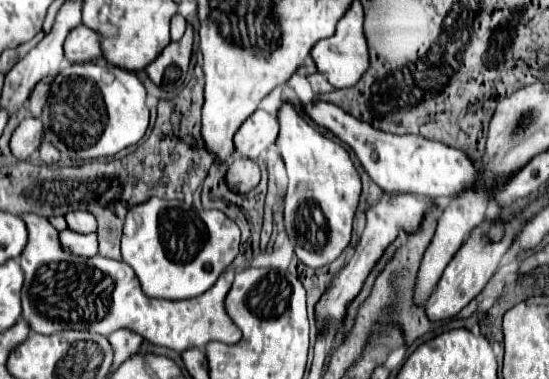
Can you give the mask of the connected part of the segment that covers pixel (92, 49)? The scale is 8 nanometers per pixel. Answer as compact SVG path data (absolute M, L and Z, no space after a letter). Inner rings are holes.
M85 25L71 29L63 47L65 47L65 57L69 61L87 61L91 57L101 55L95 31L89 31L89 27Z

